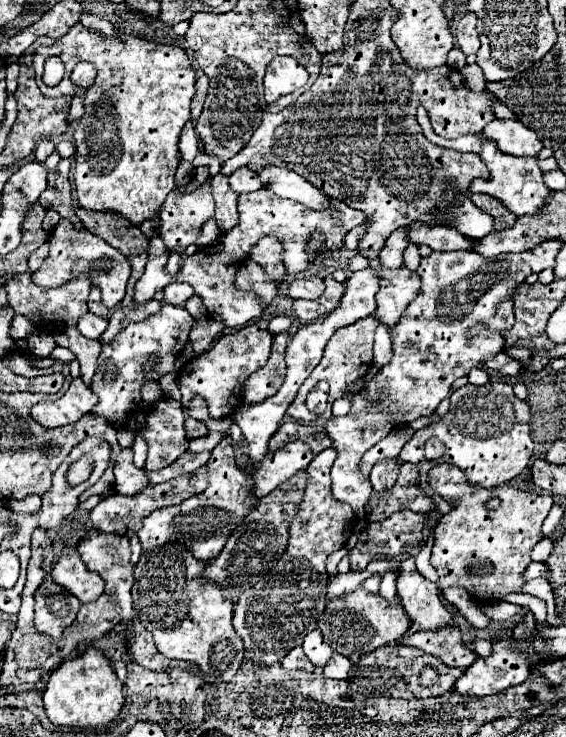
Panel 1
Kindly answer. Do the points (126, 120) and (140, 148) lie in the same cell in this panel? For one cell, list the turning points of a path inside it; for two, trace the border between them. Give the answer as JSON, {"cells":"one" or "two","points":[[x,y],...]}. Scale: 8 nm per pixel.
{"cells":"one","points":[[127,138]]}

